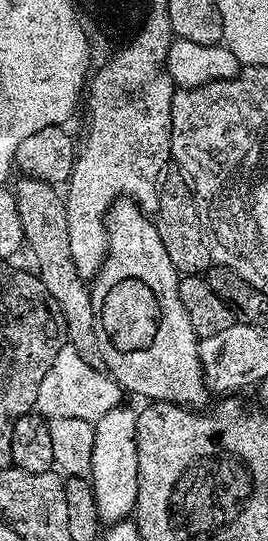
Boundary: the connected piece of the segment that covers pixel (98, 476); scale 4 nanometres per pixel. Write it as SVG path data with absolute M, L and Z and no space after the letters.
M128 405L122 409L103 413L101 419L93 423L95 433L95 449L93 450L93 465L91 482L97 512L101 515L102 524L112 525L130 518L135 511L135 500L139 491L139 449L137 448L137 411Z

